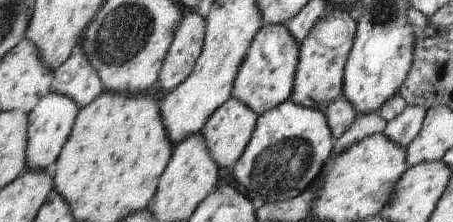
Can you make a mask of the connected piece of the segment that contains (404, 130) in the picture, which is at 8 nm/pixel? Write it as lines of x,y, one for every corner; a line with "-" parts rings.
408,105
396,118
387,122
384,136
389,141
406,148
420,132
427,109

